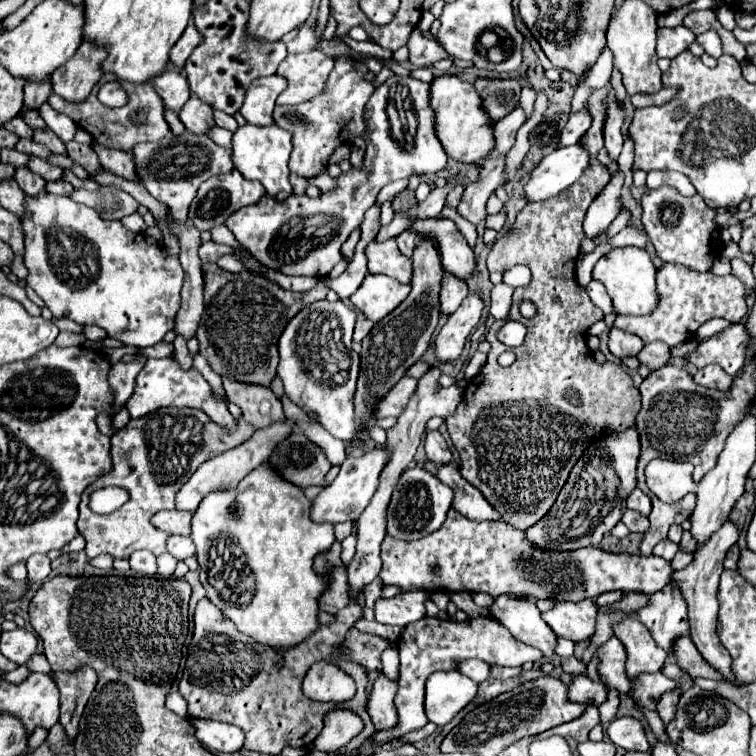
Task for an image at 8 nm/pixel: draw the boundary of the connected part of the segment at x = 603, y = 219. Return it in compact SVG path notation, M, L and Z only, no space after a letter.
M619 170L587 210L587 216L583 222L583 230L587 238L595 238L599 232L607 230L607 226L617 218L621 204L613 200L621 196L621 188L623 188L623 172Z

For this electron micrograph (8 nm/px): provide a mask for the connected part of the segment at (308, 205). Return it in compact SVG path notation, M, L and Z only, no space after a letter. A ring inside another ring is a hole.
M391 76L385 84L375 88L365 106L363 118L367 130L363 138L367 152L361 168L351 168L349 172L337 176L335 190L321 192L317 198L291 194L279 202L273 196L263 196L257 204L233 212L225 220L225 226L243 248L273 270L281 270L287 276L327 276L329 270L339 264L341 244L361 226L365 210L375 204L375 198L385 184L413 174L435 174L445 168L449 156L435 134L435 112L429 100L429 84L411 76ZM391 84L397 88L397 102L403 102L405 114L415 118L415 124L405 126L403 142L393 138L391 122L387 118Z

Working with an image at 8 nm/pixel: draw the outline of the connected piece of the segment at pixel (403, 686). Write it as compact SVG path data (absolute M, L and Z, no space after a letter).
M423 618L419 622L407 624L399 638L399 690L395 694L395 706L399 720L393 728L373 732L371 740L377 744L385 744L391 740L403 738L407 732L419 730L427 724L427 716L423 712L423 684L429 674L437 670L455 670L457 660L479 658L487 664L499 666L523 666L525 662L541 662L543 654L537 648L531 648L516 640L503 624L495 618L469 618L465 622L455 620L439 620L439 618Z

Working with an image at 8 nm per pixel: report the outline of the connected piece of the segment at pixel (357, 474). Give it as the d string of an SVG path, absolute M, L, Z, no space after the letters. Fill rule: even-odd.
M387 444L379 446L379 448L373 448L373 450L365 452L363 456L353 456L353 458L347 456L343 466L341 466L341 472L331 482L331 486L323 488L321 494L313 500L311 518L315 522L331 522L331 524L347 522L347 520L355 522L359 518L359 514L363 512L363 508L367 508L371 496L375 494L375 490L379 486L379 474L385 468L387 460L389 460Z

